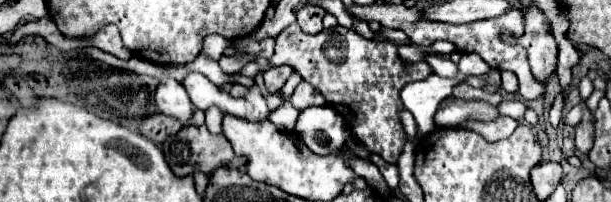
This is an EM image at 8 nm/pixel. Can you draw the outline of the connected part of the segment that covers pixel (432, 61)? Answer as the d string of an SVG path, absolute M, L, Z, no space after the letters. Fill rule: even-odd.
M427 54L425 56L425 60L427 60L427 64L433 68L433 72L435 74L439 74L439 76L453 76L453 62L451 60L447 60L447 58L439 58L439 56L435 56L435 54Z

